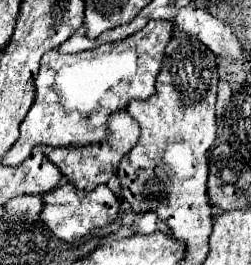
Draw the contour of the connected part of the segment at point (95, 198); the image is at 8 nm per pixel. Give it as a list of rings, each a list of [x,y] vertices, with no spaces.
[[[64,182],[58,188],[52,188],[50,192],[42,194],[42,202],[44,202],[44,208],[40,212],[40,220],[54,232],[56,238],[70,244],[84,238],[90,230],[112,224],[118,218],[118,200],[106,184],[94,188],[90,194],[80,198],[76,188],[70,182]]]

